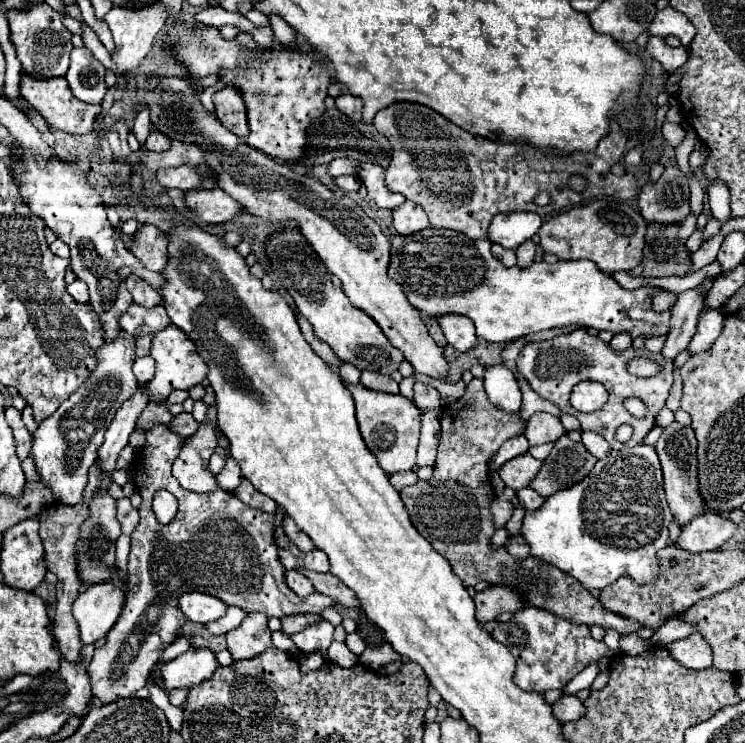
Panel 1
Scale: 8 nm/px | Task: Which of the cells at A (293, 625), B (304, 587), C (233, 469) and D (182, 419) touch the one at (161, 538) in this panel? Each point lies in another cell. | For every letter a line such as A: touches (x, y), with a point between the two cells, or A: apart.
A: touches (301, 612)
B: touches (293, 590)
C: touches (225, 490)
D: touches (177, 432)

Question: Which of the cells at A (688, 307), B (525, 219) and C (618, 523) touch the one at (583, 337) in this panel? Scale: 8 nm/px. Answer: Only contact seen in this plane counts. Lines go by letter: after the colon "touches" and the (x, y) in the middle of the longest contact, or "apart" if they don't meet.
A: touches (664, 359)
B: apart
C: touches (627, 446)

